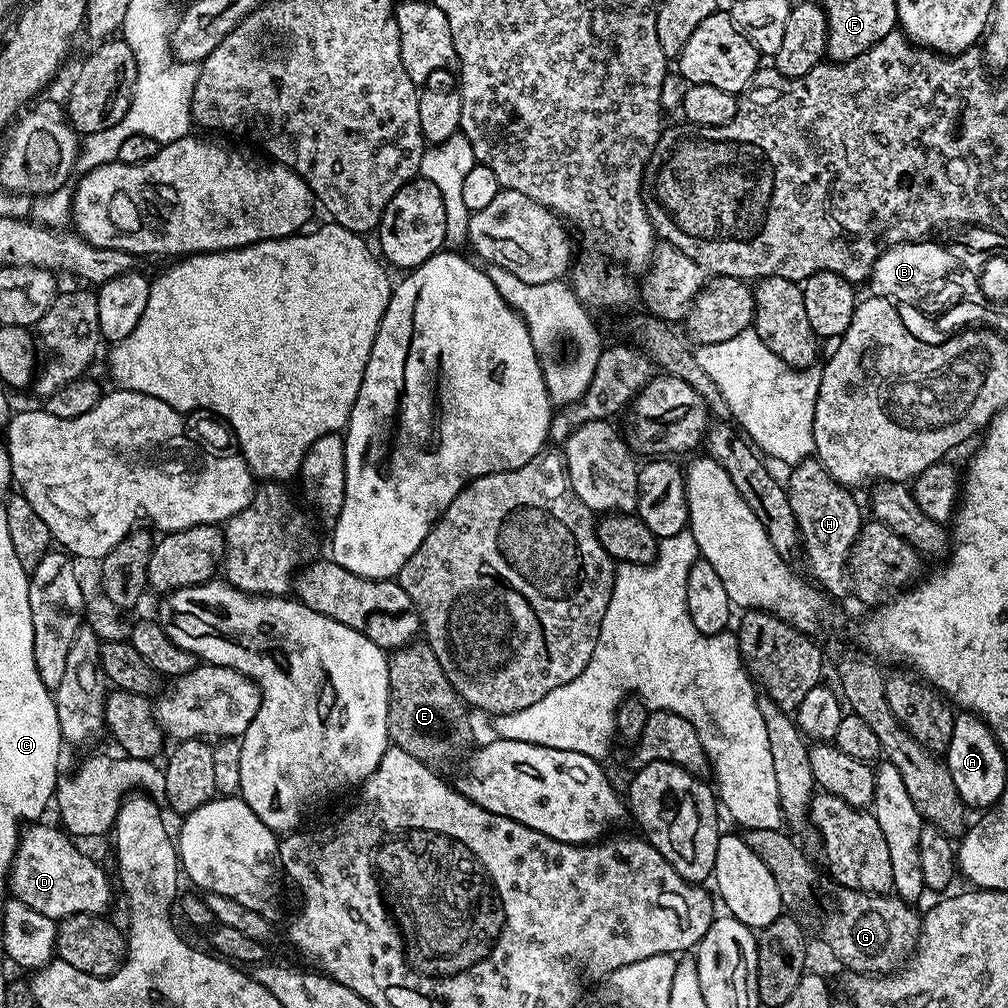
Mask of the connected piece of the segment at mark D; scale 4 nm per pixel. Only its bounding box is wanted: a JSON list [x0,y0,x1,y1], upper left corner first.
[9,822,112,922]

